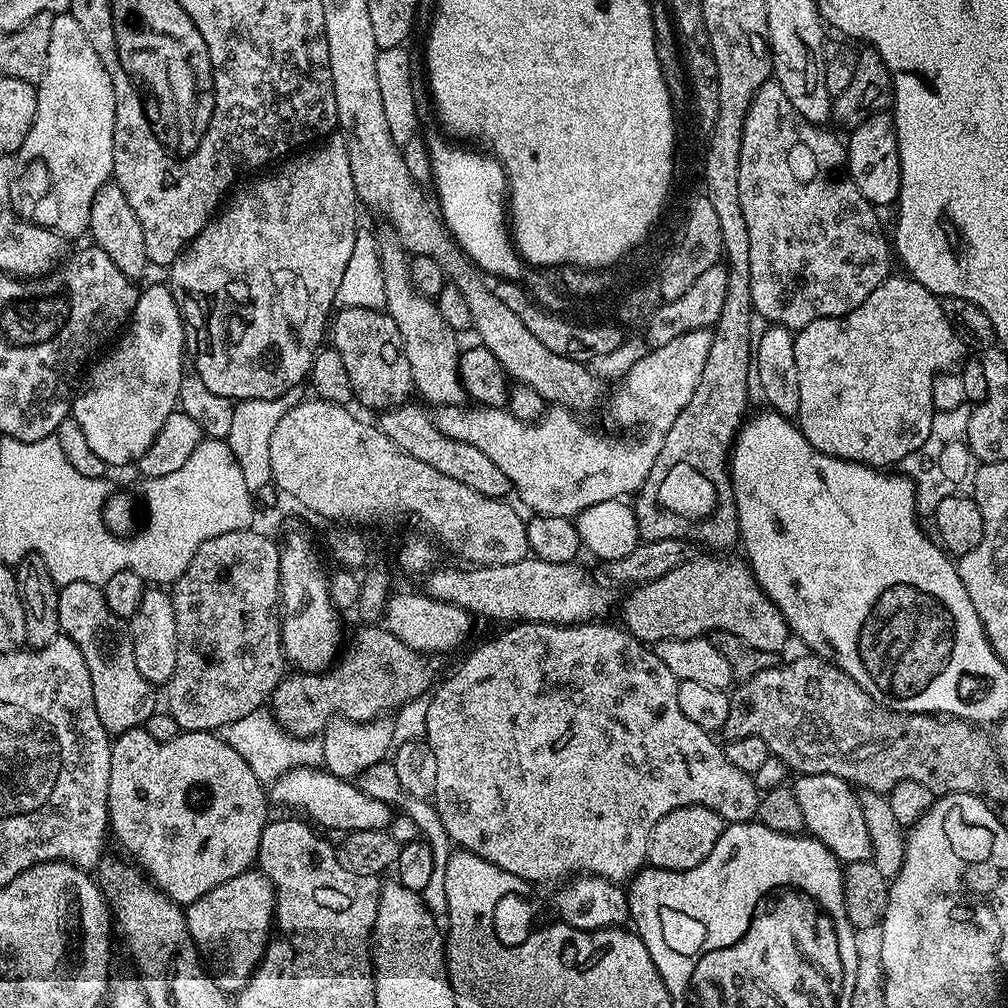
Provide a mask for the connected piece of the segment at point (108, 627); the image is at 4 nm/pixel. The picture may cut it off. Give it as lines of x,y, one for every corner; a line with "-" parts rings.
66,584
60,588
58,598
58,622
63,635
69,636
82,650
86,666
90,670
90,682
94,686
94,706
98,706
98,718
109,734
129,732
132,728
144,725
158,711
156,704
157,689
142,674
138,674
138,662
134,662
134,646
129,621
123,620
110,606
106,606
103,587
95,584

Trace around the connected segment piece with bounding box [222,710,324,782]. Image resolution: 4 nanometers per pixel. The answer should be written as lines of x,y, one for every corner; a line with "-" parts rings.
268,710
251,712
246,714
246,718
238,718
238,722
222,729
222,735
227,744
234,746
234,750
246,758
246,766
250,766
262,782
273,782
292,768
316,768
324,762
319,739
292,736
277,724
276,717

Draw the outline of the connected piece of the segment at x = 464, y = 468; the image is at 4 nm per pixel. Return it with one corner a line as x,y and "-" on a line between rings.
409,402
399,404
397,408
390,408
379,413
378,427
394,446
398,446
401,452
410,454
410,458
418,458
418,462
426,462
426,466
434,466
438,474
446,474
446,478
454,478
462,482
462,486
470,486
478,494
486,498
503,500
513,491
510,478
482,454
482,450
477,450
475,446
466,446
466,442
458,442
454,438
446,438
442,430
432,420
432,412
423,403

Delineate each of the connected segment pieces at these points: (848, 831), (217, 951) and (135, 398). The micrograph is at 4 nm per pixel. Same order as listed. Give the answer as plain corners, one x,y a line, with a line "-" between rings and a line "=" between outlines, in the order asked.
834,774
797,775
795,779
790,787
794,798
798,798
805,829
845,865
871,860
870,830
866,828
866,818
862,816
857,789
=
249,870
222,882
222,886
214,886
214,890
187,905
186,915
190,938
194,938
216,985
226,994
244,991
274,936
276,892
264,873
=
167,283
148,284
145,289
140,292
126,331
119,337
120,345
112,356
97,359
91,365
84,393
72,401
71,419
82,426
82,434
86,434
94,454
108,466
139,461
150,442
154,442
154,434
162,430
162,422
177,411
176,399
184,380
181,305
176,303

